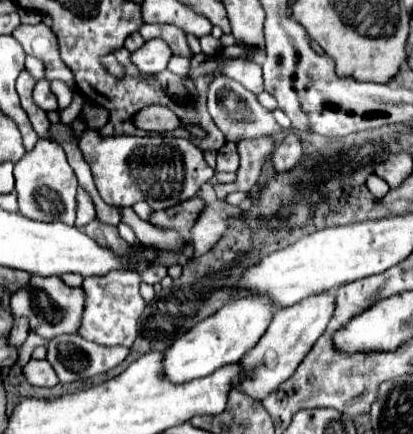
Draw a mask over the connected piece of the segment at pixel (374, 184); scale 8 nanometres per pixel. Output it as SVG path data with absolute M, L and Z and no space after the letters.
M370 174L370 176L368 176L366 186L368 186L368 190L370 190L378 200L380 200L380 198L384 198L384 194L390 190L390 186L388 186L382 178L378 178L376 174Z

